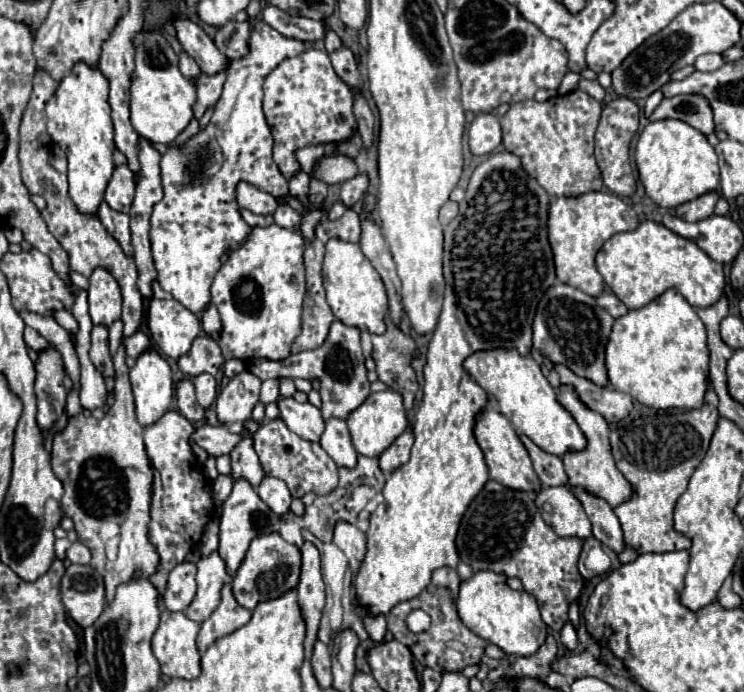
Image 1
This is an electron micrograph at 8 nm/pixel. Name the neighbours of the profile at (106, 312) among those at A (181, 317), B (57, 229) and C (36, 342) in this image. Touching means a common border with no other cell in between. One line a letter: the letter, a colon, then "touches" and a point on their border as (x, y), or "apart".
A: apart
B: touches (116, 282)
C: apart

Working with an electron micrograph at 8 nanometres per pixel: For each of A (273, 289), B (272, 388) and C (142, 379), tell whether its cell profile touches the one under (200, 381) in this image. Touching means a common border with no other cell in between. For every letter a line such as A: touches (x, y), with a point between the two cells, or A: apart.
A: apart
B: apart
C: apart

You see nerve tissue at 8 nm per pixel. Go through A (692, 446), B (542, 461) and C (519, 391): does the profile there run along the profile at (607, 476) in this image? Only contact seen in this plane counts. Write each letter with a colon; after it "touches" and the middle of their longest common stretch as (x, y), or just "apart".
A: touches (619, 470)
B: touches (564, 471)
C: touches (576, 424)

